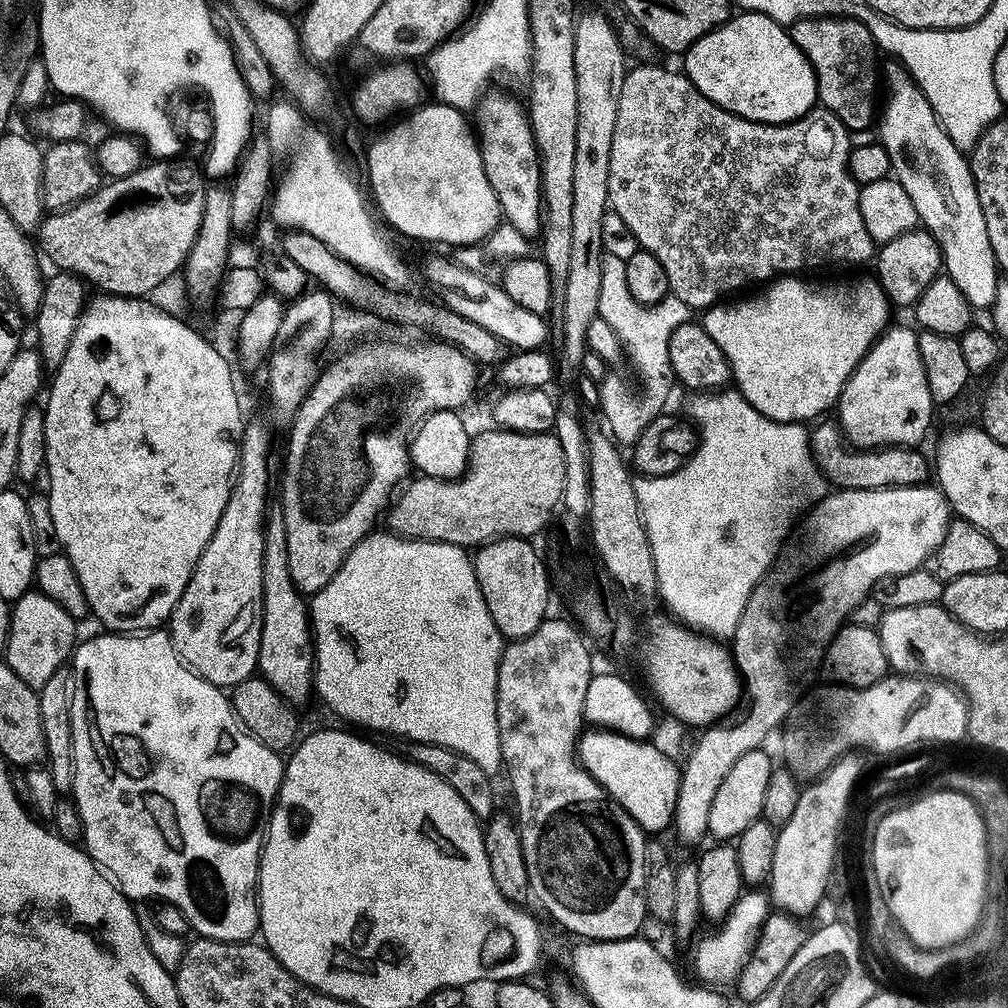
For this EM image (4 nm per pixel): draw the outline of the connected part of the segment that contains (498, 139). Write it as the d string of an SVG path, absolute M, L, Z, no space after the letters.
M489 91L480 97L475 105L476 120L474 116L474 128L478 133L478 143L482 162L486 170L486 178L494 190L494 194L500 203L501 217L512 228L513 233L524 236L532 236L541 231L542 228L542 205L540 203L540 161L536 151L536 143L532 140L530 121L525 109L520 108L512 100L507 100L498 93Z

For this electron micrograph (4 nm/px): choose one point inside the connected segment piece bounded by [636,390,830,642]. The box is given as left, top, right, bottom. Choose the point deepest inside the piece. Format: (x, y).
(715, 526)

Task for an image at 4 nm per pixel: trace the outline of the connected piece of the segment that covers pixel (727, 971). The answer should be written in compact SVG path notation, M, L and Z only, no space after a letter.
M748 890L741 895L740 901L728 911L717 932L704 936L692 948L692 968L696 971L695 979L701 985L724 990L735 985L741 970L746 966L748 955L756 945L760 928L770 911L770 896L764 890Z

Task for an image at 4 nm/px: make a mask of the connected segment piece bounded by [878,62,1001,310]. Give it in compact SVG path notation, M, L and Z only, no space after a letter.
M892 62L888 69L883 69L882 76L888 79L888 97L883 97L882 111L878 116L878 128L880 124L880 136L878 136L879 143L884 145L886 154L890 154L890 162L892 163L891 175L901 184L906 190L906 194L910 194L910 202L914 202L914 210L916 211L916 219L921 225L932 235L938 242L940 252L944 255L944 262L942 265L943 271L949 276L950 279L958 286L958 290L962 290L962 294L966 294L966 302L970 302L973 309L984 310L991 309L992 302L996 297L996 287L1001 282L1001 277L998 275L996 267L996 259L994 258L994 250L990 246L990 234L986 234L986 218L982 214L982 202L978 202L978 190L976 183L972 177L972 170L969 161L966 159L965 153L958 150L958 146L954 146L954 142L950 142L950 138L946 134L946 130L940 124L940 119L934 114L934 110L930 106L930 102L926 98L926 94L922 94L922 90L916 83L904 65L899 62Z

